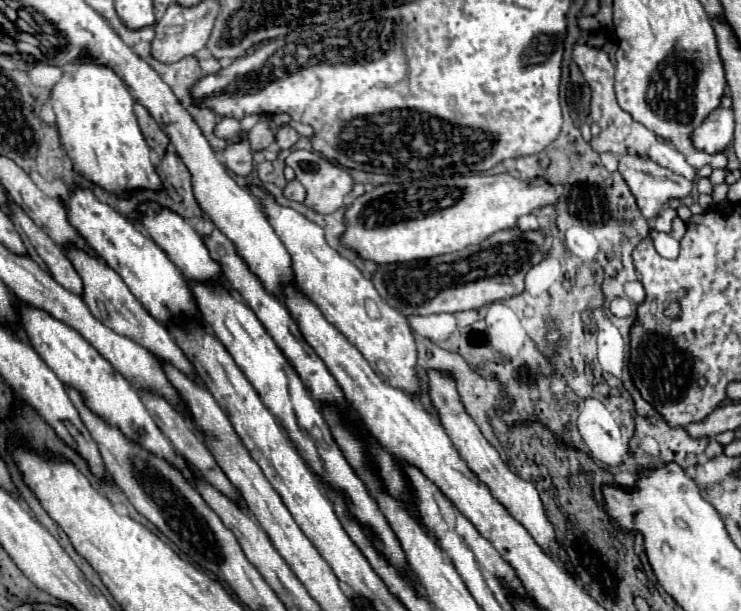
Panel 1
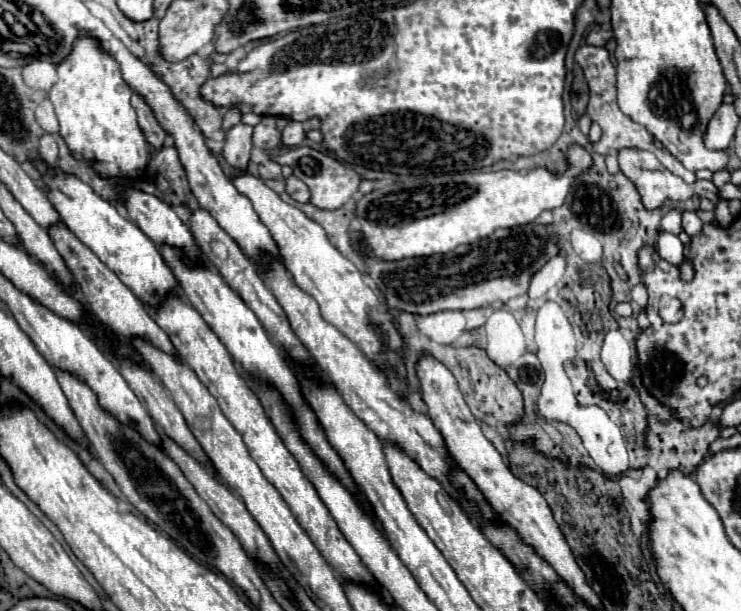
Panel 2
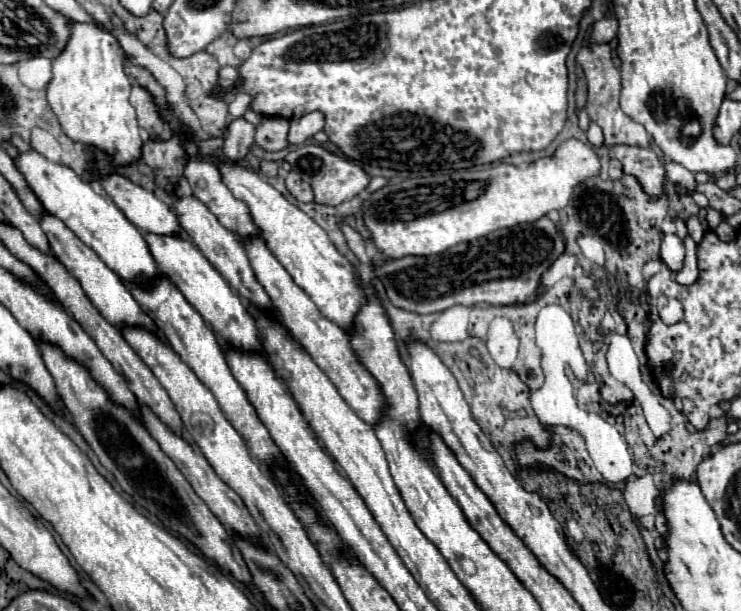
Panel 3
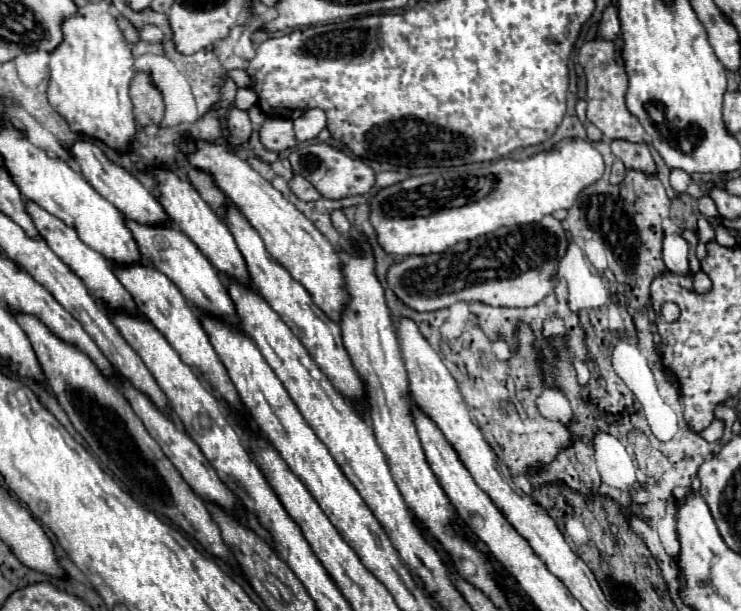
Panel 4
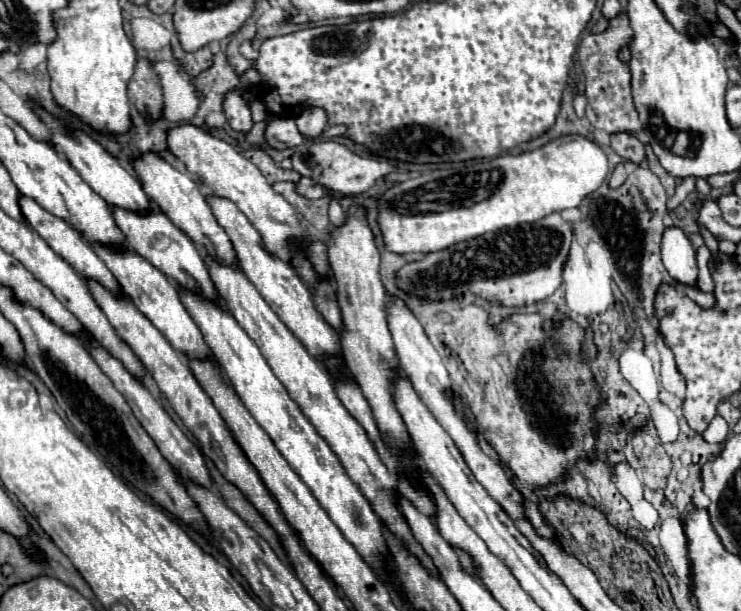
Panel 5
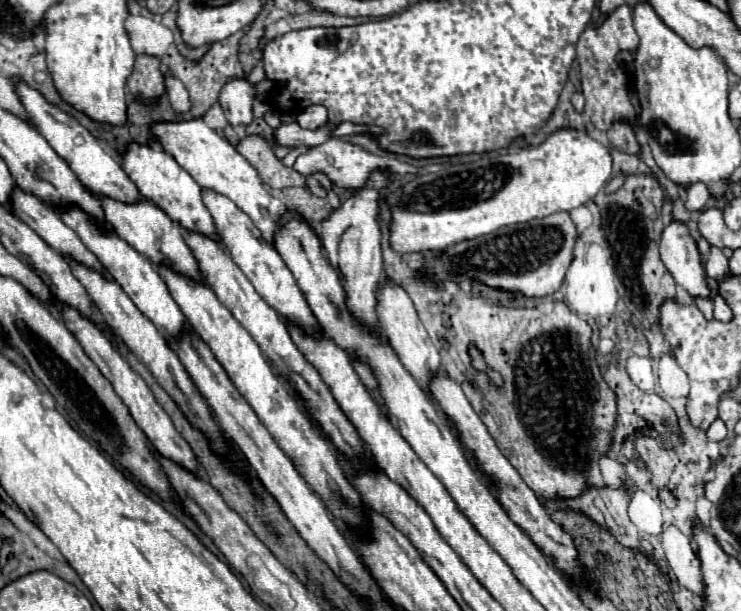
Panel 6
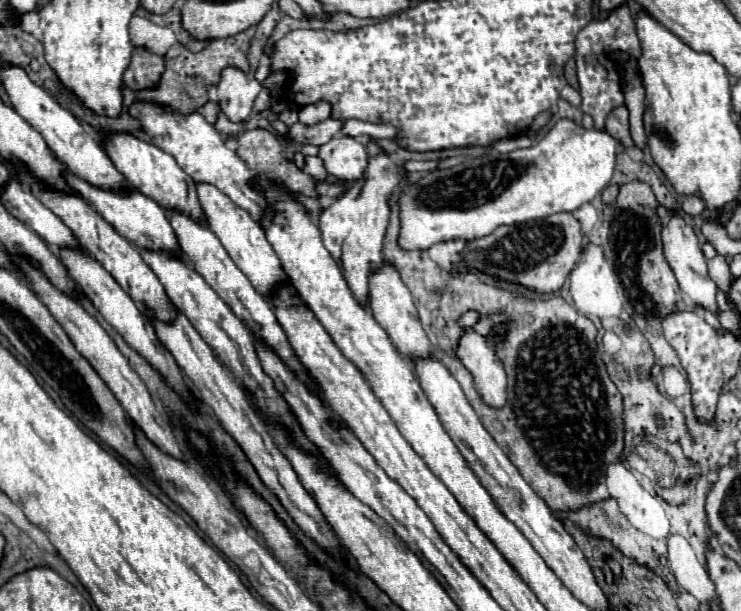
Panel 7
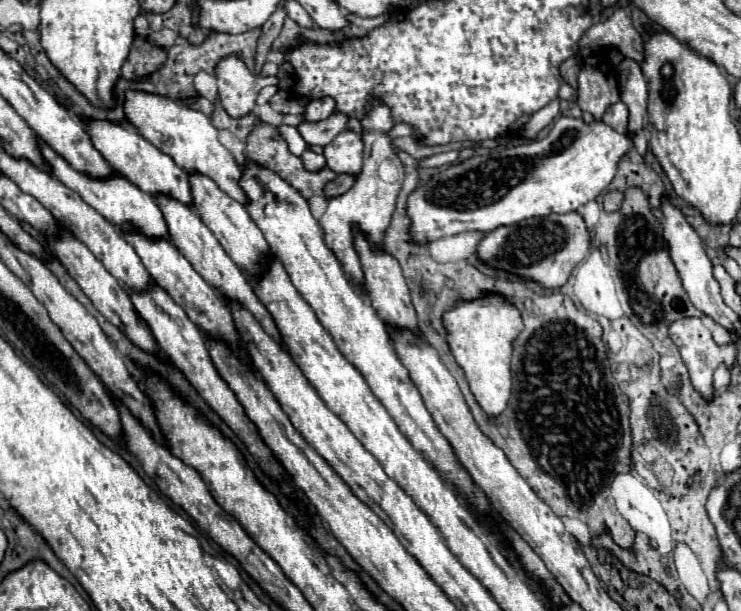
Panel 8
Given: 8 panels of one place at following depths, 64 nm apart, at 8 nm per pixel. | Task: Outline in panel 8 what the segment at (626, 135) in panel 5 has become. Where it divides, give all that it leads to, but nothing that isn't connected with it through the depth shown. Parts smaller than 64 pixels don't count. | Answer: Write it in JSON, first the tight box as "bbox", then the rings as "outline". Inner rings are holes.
{"bbox":[602,102,628,132],"outline":[[[624,102],[612,104],[602,118],[608,126],[612,126],[616,132],[626,132],[628,130],[628,108]]]}

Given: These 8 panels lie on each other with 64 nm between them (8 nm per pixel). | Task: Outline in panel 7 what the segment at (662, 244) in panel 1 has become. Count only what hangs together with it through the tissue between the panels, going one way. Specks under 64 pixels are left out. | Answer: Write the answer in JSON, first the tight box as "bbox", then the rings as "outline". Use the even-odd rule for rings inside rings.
{"bbox":[662,214,718,316],"outline":[[[678,214],[670,216],[668,224],[662,230],[662,242],[664,242],[664,256],[666,256],[672,272],[676,274],[676,280],[678,280],[682,292],[688,294],[696,306],[710,310],[714,316],[718,316],[718,304],[716,304],[718,288],[716,288],[714,280],[708,276],[708,262],[698,244],[698,238],[682,216],[678,216]]]}

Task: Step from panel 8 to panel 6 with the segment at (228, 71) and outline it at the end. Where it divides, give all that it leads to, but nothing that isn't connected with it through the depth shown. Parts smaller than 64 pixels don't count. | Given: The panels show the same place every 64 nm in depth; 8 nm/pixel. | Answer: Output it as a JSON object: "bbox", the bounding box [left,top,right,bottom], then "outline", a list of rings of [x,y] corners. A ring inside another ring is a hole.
{"bbox":[220,78,256,126],"outline":[[[232,78],[220,90],[220,106],[226,114],[226,120],[232,126],[252,122],[252,102],[256,96],[256,86],[248,78]]]}

